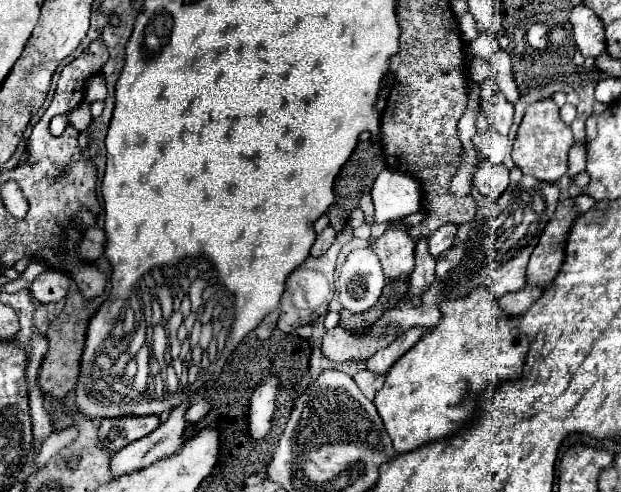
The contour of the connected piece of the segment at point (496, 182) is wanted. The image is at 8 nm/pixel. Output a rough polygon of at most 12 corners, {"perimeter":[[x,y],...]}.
{"perimeter":[[484,160],[474,174],[482,196],[508,188],[508,168]]}

